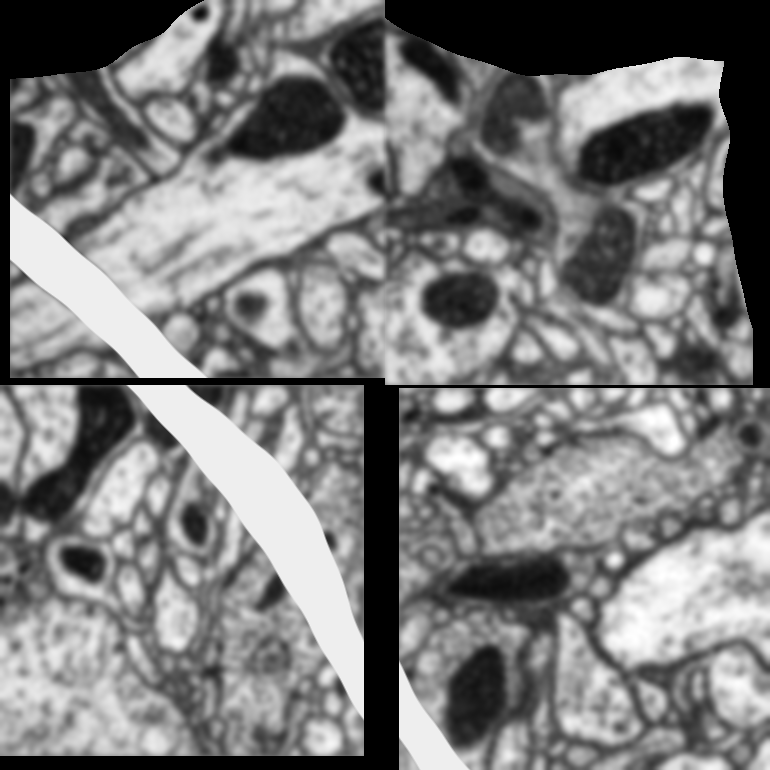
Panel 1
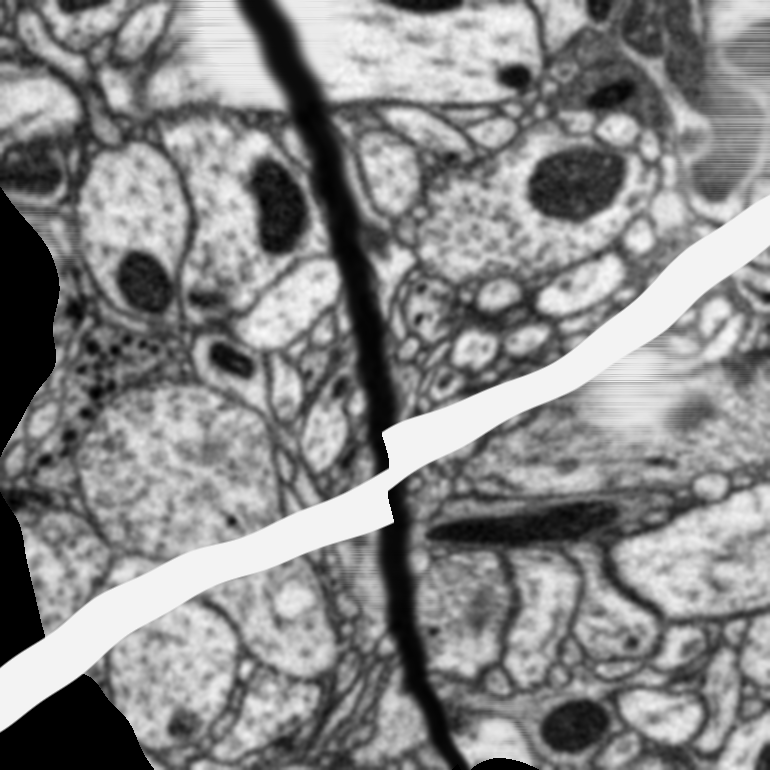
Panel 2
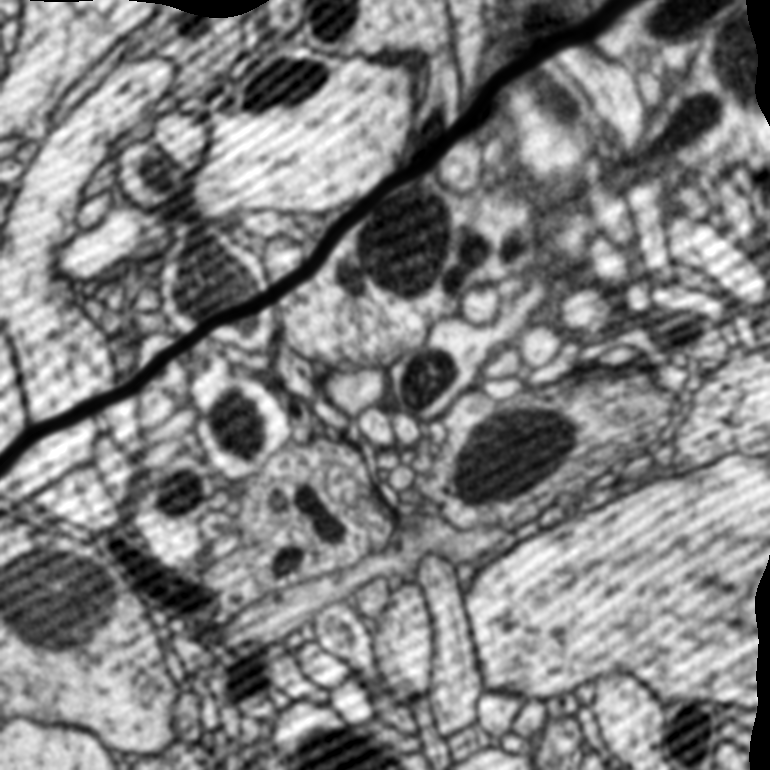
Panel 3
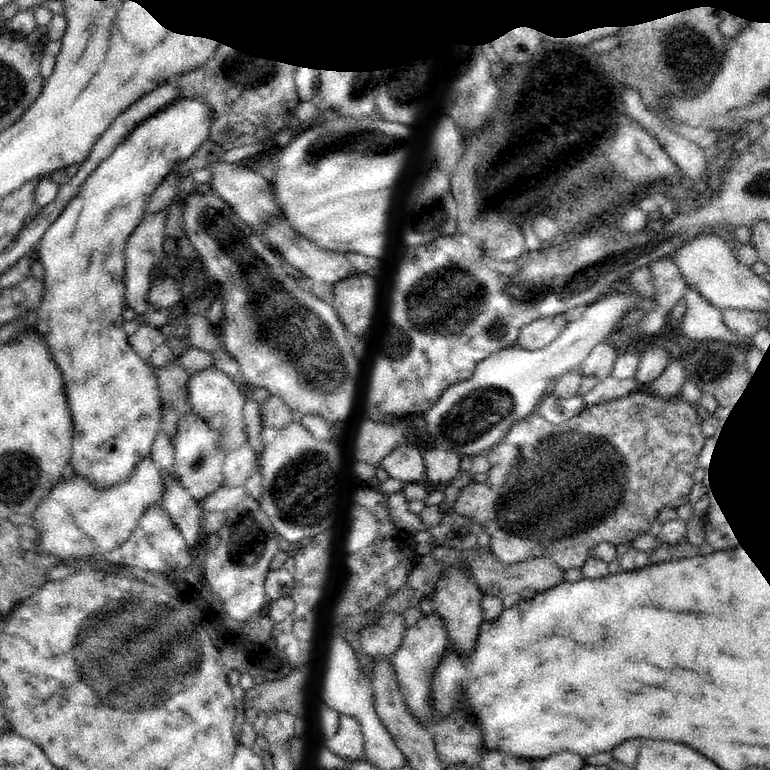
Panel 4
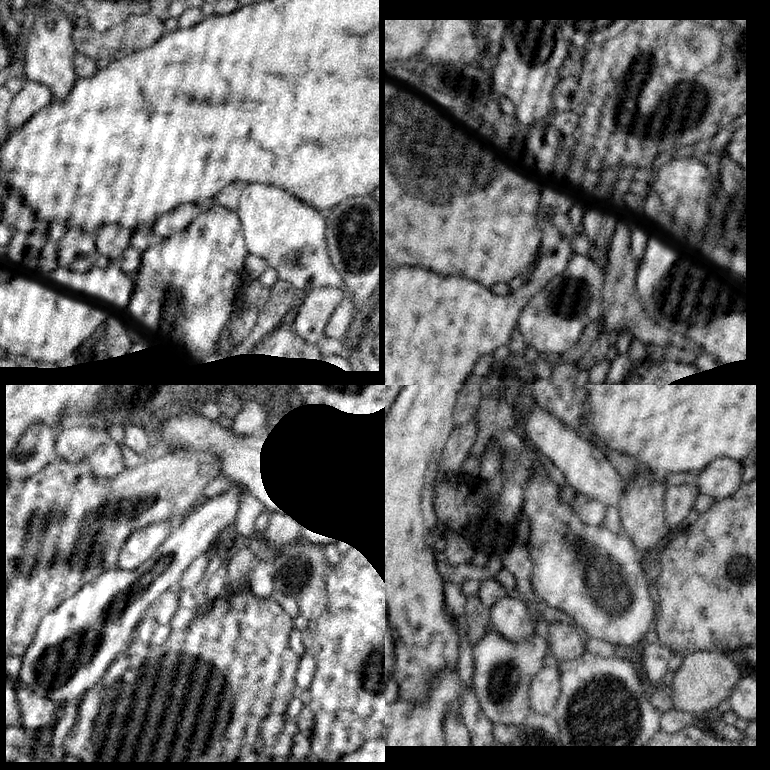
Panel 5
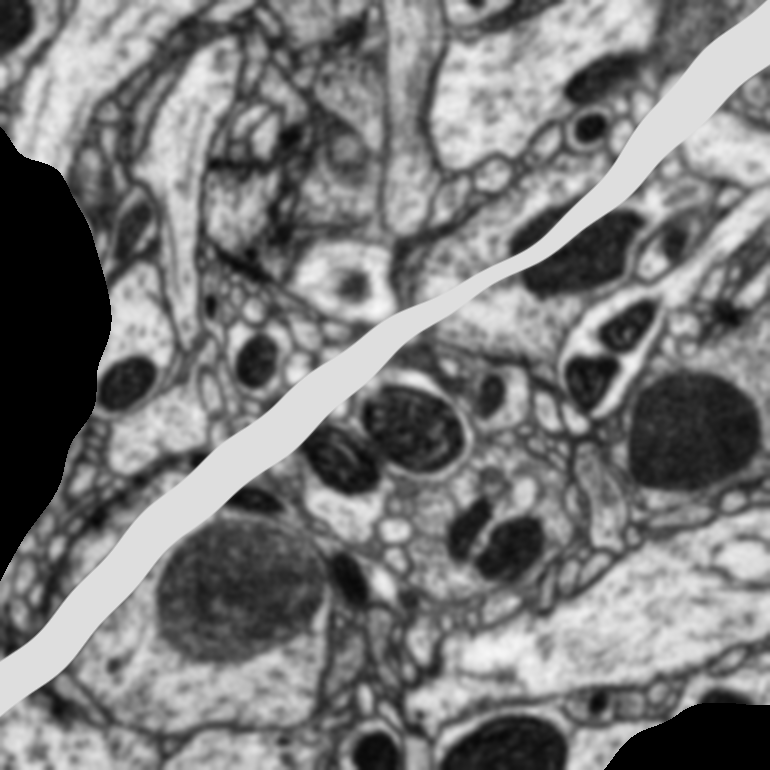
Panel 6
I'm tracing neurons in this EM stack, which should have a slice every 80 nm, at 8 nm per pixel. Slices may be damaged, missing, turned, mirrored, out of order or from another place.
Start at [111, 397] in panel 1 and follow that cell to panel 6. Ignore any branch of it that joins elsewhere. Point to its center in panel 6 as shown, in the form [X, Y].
[173, 169]

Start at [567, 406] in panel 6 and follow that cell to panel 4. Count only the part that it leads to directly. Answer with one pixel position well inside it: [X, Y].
[442, 468]

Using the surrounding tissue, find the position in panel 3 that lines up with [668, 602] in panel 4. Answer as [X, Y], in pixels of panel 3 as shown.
[628, 531]

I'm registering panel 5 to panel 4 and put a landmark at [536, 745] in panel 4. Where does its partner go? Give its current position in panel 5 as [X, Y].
[142, 201]

